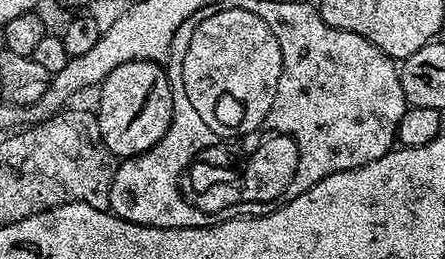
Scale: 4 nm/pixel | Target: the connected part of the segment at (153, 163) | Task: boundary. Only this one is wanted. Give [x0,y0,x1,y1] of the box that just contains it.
[108,81,204,228]

